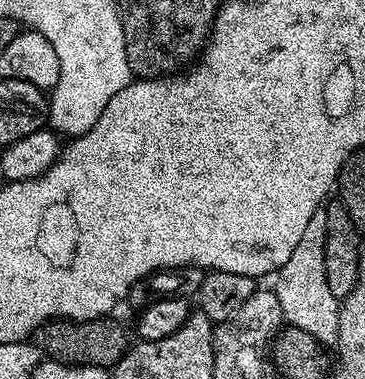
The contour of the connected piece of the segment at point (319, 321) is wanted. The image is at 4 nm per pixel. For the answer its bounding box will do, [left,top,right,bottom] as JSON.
[274,209,341,345]

